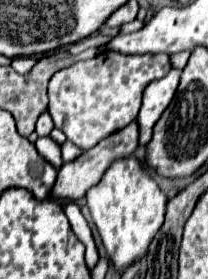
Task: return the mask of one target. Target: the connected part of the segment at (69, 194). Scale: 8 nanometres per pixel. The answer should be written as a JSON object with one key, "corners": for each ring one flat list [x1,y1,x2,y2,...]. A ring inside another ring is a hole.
{"corners":[[131,122,127,128,123,128,123,130,115,132,115,134,111,134,111,136,107,136,105,140,101,140,95,148,87,150,87,152,85,152,83,156,79,156,75,162,65,162,65,164,61,166,59,174,57,174,57,182,55,182,49,198,53,198,53,200,71,200,71,202,83,198,85,192,101,180,103,172,111,166,111,162,113,162,115,158,133,154,137,146,139,146,139,144,137,144,137,122]]}

